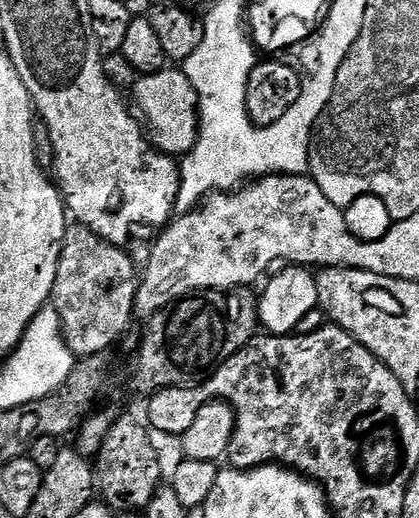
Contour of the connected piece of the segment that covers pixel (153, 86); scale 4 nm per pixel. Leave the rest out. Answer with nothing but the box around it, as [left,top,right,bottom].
[132,65,198,157]

